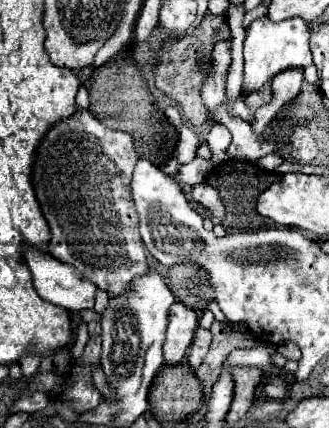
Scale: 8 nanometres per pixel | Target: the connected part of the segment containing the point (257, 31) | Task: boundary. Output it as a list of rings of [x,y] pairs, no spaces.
[[[269,16],[253,20],[245,28],[245,70],[243,70],[243,90],[261,90],[275,74],[289,68],[305,68],[313,64],[309,52],[309,26],[301,18],[289,18],[283,22],[271,22]]]

